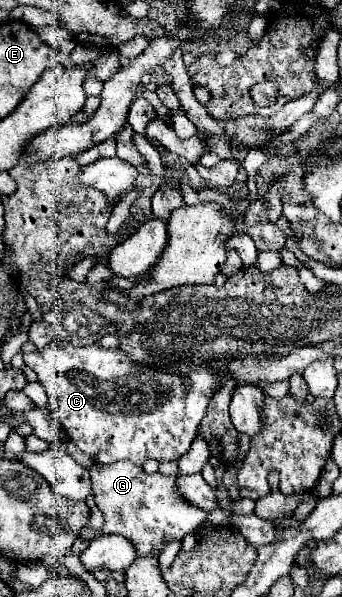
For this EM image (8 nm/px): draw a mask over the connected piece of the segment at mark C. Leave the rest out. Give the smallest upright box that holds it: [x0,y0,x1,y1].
[23,344,219,466]

